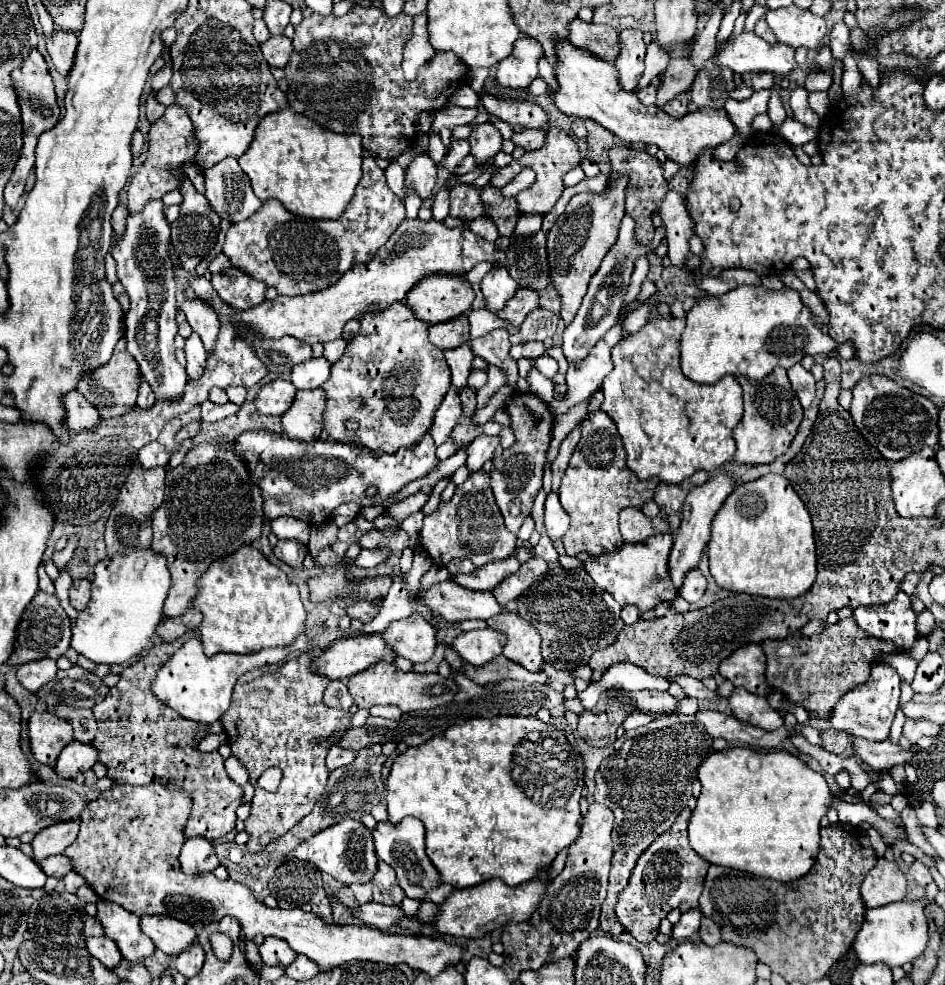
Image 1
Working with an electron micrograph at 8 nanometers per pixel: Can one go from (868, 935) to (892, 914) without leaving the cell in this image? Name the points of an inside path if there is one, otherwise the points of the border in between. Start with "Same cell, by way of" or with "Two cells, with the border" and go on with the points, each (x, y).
Same cell, by way of (877, 929)

